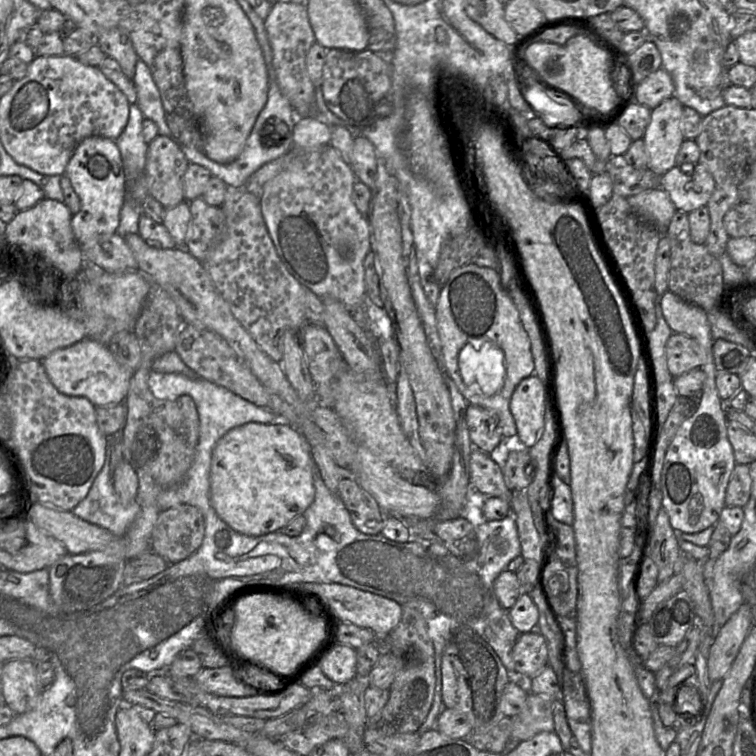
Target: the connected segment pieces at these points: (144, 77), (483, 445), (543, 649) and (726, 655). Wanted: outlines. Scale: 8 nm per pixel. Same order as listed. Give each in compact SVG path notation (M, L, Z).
M140 59L136 63L133 79L137 94L136 105L145 119L152 120L158 127L159 135L173 138L167 126L160 92L148 66Z
M468 404L465 420L475 449L489 454L502 439L499 416L493 410Z
M534 630L523 633L517 639L512 658L515 671L522 676L532 677L548 665L548 650L543 635Z
M743 602L730 619L719 629L710 649L707 672L710 682L723 680L753 626L750 606Z

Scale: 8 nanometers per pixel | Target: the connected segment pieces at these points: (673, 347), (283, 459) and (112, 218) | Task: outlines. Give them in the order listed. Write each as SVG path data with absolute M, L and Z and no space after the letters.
M672 333L665 346L667 367L672 377L700 368L705 354L699 343L681 333Z
M249 422L229 430L215 445L210 498L218 516L239 533L260 536L281 531L315 498L315 463L305 436L294 426Z
M91 136L76 147L65 174L80 199L80 210L72 216L71 227L81 251L92 247L99 236L117 232L120 212L125 203L126 178L121 155L115 140Z

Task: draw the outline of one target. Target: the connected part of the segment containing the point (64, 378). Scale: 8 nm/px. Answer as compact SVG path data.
M91 339L57 349L41 361L49 380L60 393L84 397L95 407L116 407L123 404L134 372L118 363L108 346Z

